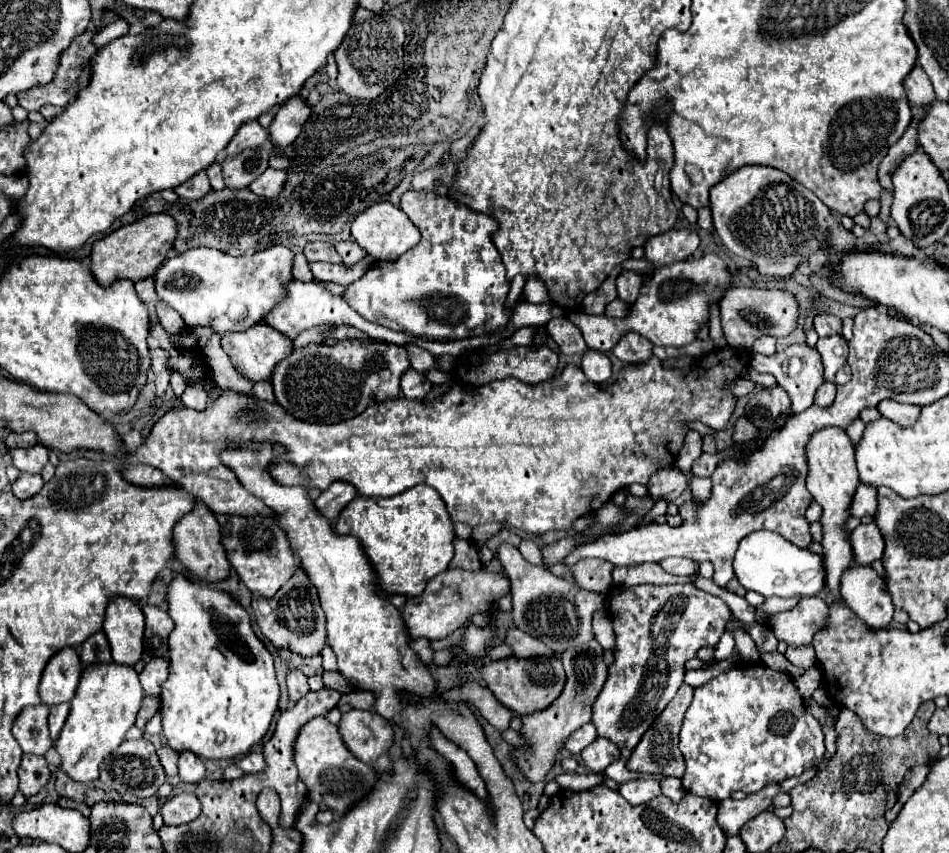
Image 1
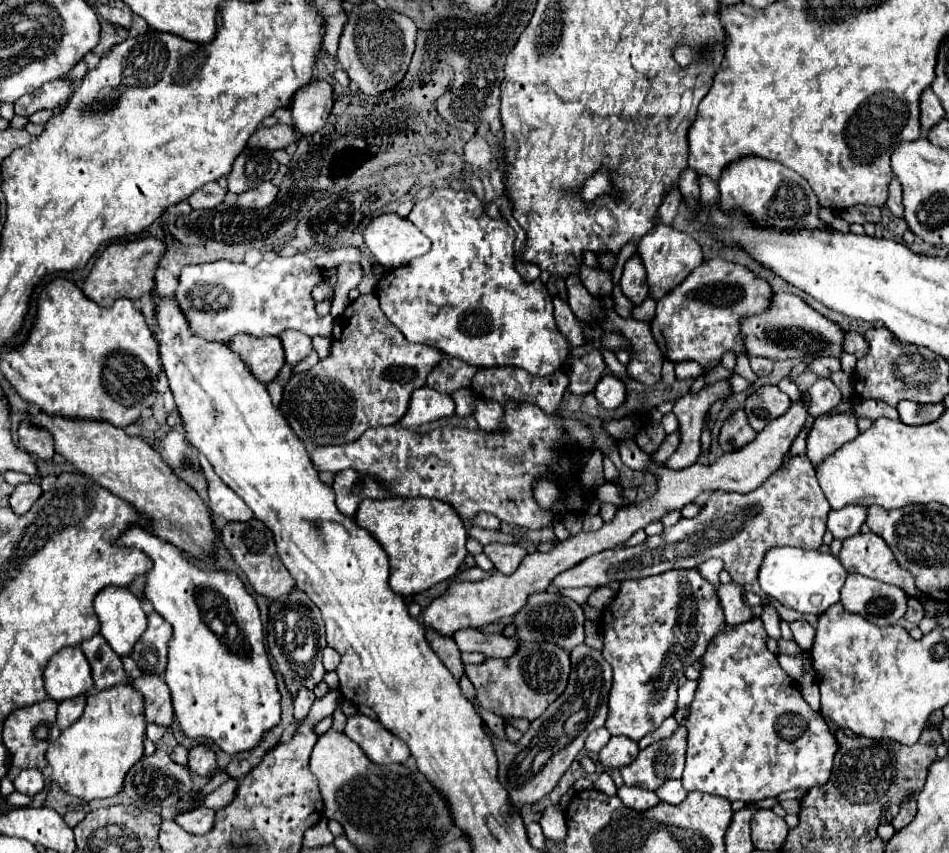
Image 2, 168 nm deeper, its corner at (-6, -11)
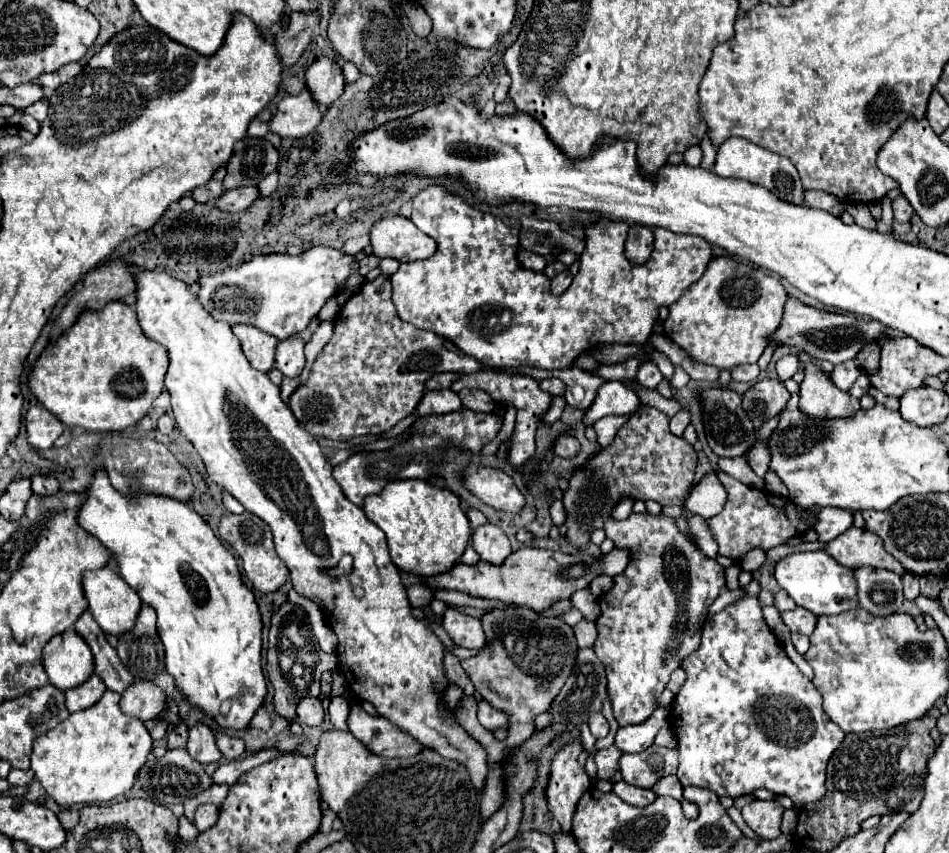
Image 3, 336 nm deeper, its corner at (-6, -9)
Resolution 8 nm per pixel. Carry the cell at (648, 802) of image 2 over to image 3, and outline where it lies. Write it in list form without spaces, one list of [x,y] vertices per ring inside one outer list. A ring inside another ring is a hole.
[[[620,780],[620,782],[614,782],[614,788],[612,788],[624,802],[632,804],[632,806],[648,806],[654,802],[656,794],[652,790],[644,790],[644,788],[638,788],[638,786],[630,786],[628,782]]]

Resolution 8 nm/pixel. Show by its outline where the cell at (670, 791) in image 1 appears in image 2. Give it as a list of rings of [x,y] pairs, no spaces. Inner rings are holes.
[[[668,780],[666,784],[662,784],[656,794],[660,796],[660,800],[668,802],[668,804],[680,804],[686,798],[686,790],[682,788],[680,780]]]

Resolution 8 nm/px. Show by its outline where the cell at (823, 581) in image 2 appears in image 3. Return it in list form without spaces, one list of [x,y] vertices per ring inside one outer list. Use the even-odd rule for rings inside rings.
[[[824,550],[802,552],[802,554],[792,554],[782,558],[774,568],[774,578],[778,586],[786,590],[788,596],[796,602],[796,606],[806,608],[816,616],[840,614],[858,608],[854,570],[840,566],[830,554],[824,554]]]

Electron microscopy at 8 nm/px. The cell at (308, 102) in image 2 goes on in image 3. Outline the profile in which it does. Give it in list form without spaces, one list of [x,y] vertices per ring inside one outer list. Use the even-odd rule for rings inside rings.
[[[332,58],[316,60],[306,70],[306,88],[322,112],[330,108],[344,90],[344,76],[340,64]]]

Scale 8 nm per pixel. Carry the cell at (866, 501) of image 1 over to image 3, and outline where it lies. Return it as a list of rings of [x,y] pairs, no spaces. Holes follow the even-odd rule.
[[[828,506],[828,508],[824,508],[824,510],[820,512],[820,522],[814,526],[814,530],[818,532],[820,540],[830,542],[830,540],[834,540],[836,536],[844,534],[852,524],[854,524],[852,512]]]

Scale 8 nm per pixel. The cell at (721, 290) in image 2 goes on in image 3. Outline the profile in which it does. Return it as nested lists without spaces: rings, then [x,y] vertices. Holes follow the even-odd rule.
[[[728,256],[712,258],[702,278],[684,290],[680,300],[668,308],[670,314],[664,320],[664,336],[676,342],[690,358],[696,358],[696,362],[710,364],[720,370],[732,370],[740,364],[756,364],[768,346],[768,336],[780,324],[786,298],[788,294],[778,278],[758,268],[748,268]]]

